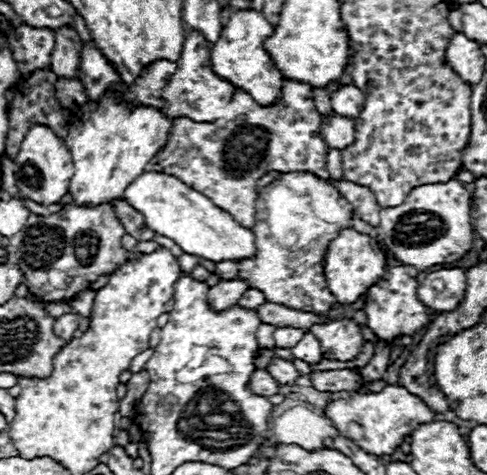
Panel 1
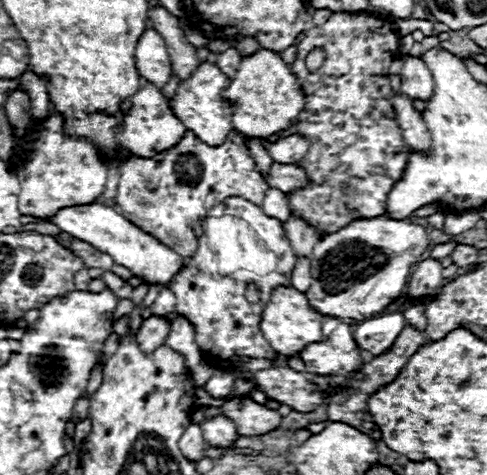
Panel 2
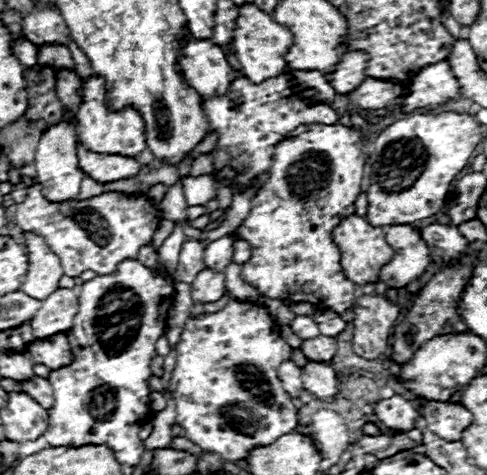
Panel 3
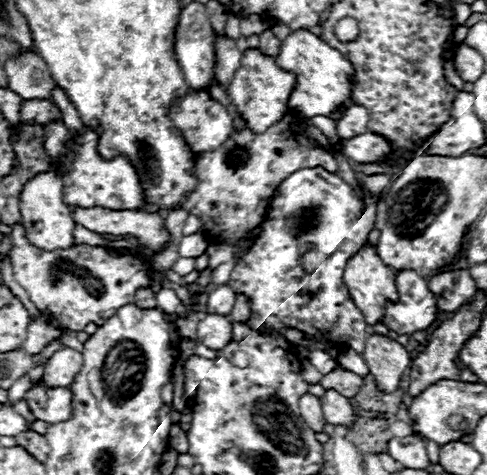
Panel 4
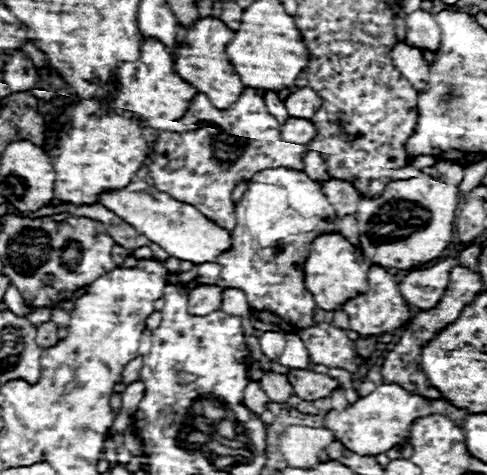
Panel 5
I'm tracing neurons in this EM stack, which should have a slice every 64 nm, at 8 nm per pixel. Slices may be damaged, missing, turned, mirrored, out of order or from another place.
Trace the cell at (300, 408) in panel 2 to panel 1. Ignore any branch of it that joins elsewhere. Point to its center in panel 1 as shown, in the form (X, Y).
(340, 340)

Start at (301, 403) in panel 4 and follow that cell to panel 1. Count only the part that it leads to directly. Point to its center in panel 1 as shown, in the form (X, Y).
(261, 383)

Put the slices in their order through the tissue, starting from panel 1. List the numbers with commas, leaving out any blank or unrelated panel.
1, 5, 2, 4, 3

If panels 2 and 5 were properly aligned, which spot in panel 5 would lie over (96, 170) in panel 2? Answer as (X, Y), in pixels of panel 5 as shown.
(132, 146)

